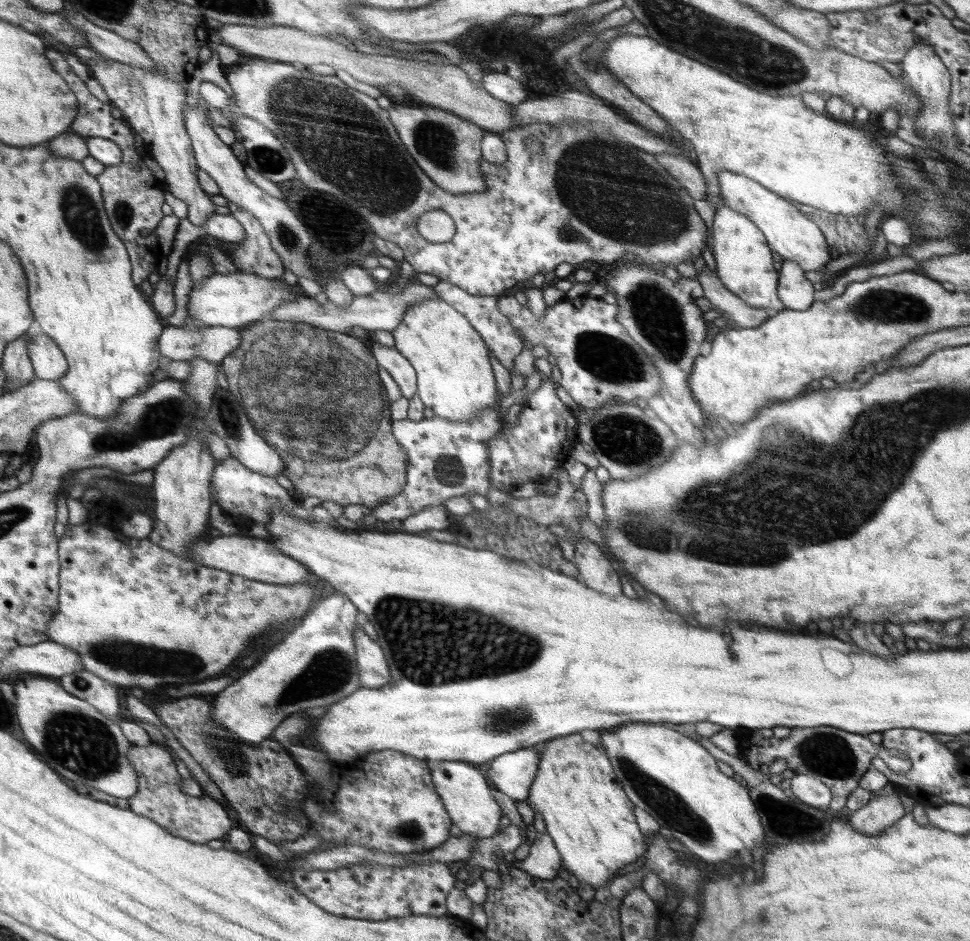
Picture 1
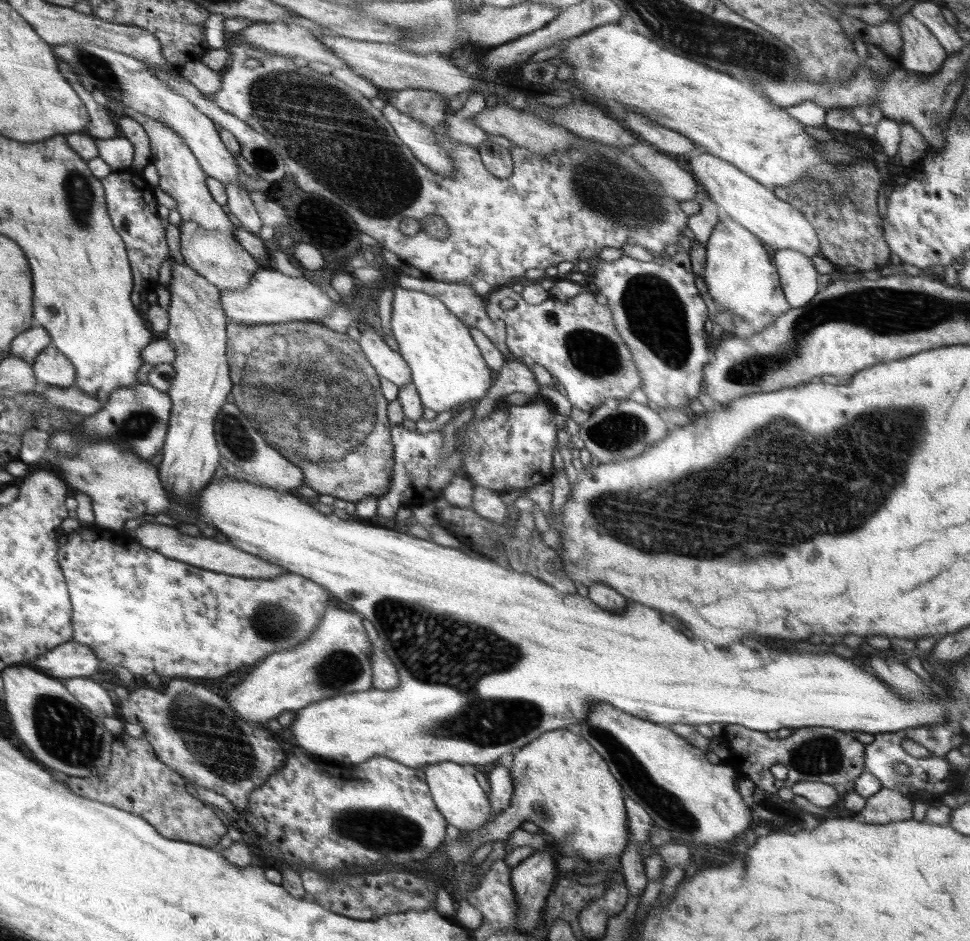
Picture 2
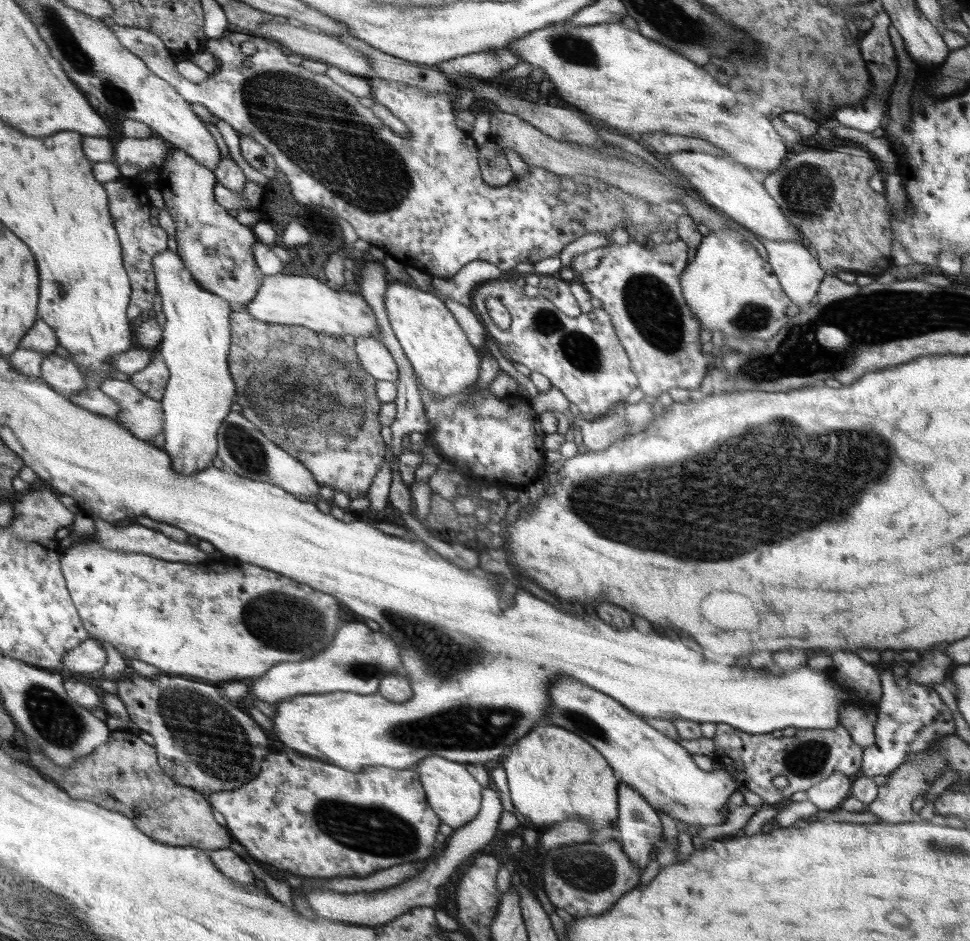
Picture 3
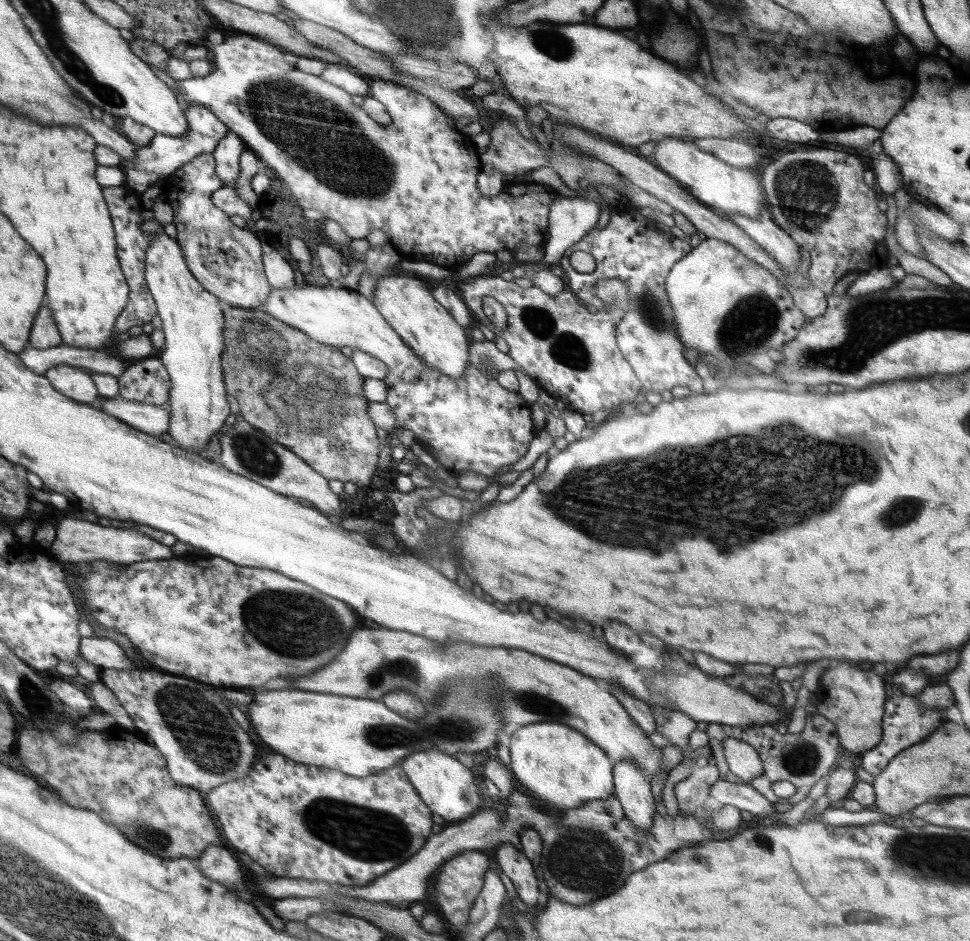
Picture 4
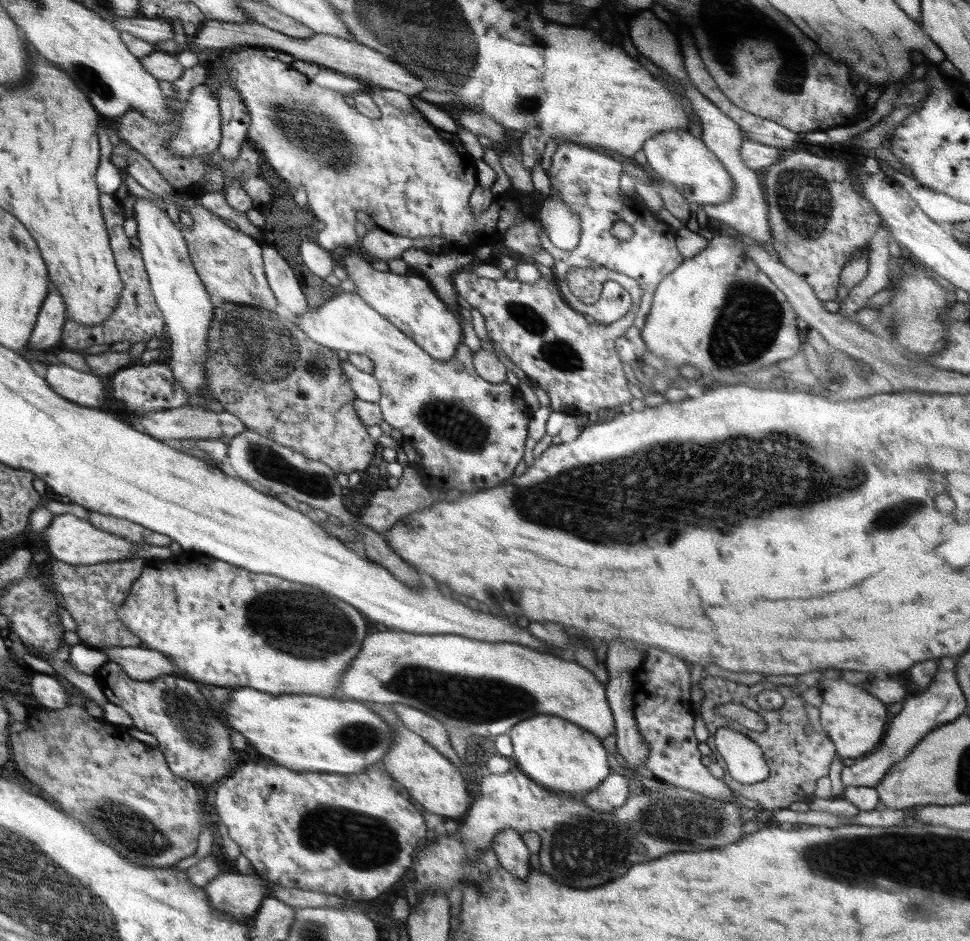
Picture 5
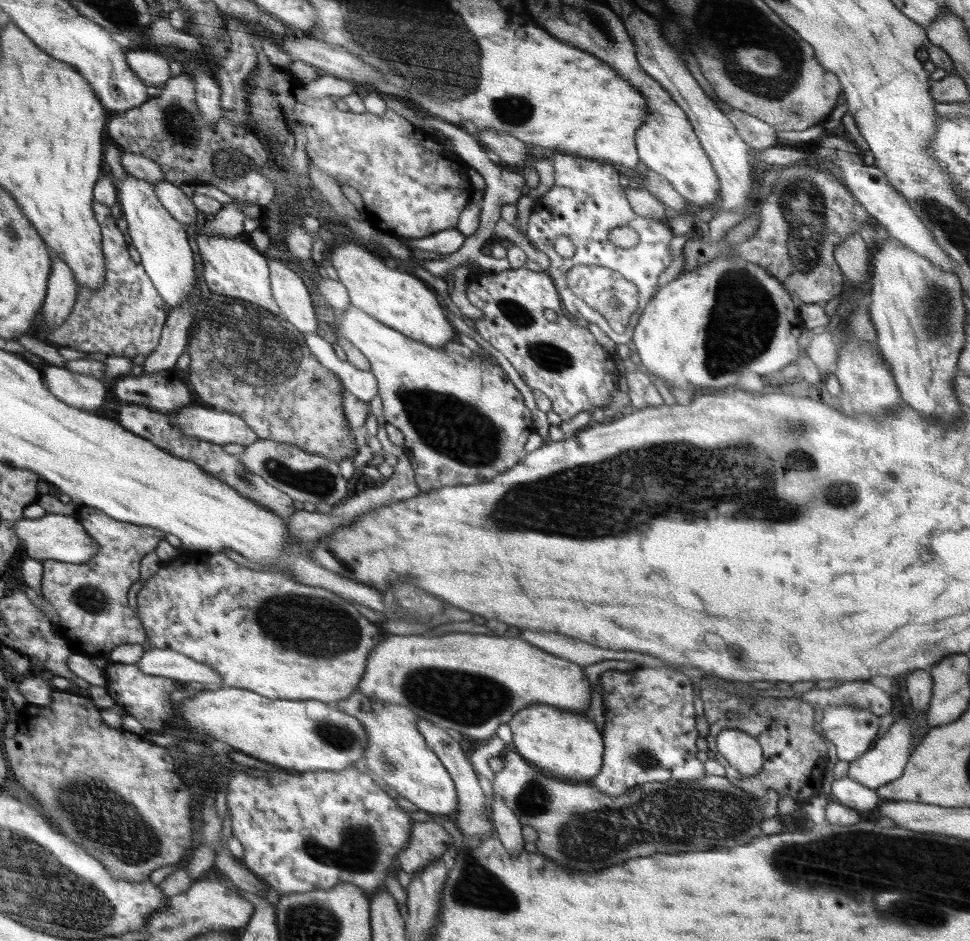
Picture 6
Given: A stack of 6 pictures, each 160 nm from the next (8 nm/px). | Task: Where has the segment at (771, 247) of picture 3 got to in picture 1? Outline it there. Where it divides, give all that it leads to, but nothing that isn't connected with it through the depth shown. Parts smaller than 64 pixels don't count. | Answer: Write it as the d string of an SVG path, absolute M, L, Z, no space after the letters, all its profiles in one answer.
M785 259L779 271L777 295L786 309L806 310L814 300L814 287L797 262Z

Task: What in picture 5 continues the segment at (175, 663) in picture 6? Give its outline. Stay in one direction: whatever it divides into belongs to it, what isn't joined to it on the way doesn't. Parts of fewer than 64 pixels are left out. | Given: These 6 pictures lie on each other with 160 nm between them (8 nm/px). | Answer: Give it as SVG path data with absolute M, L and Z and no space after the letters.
M106 646L102 651L107 654L108 662L116 662L136 681L152 681L162 675L184 676L166 653L148 647Z

